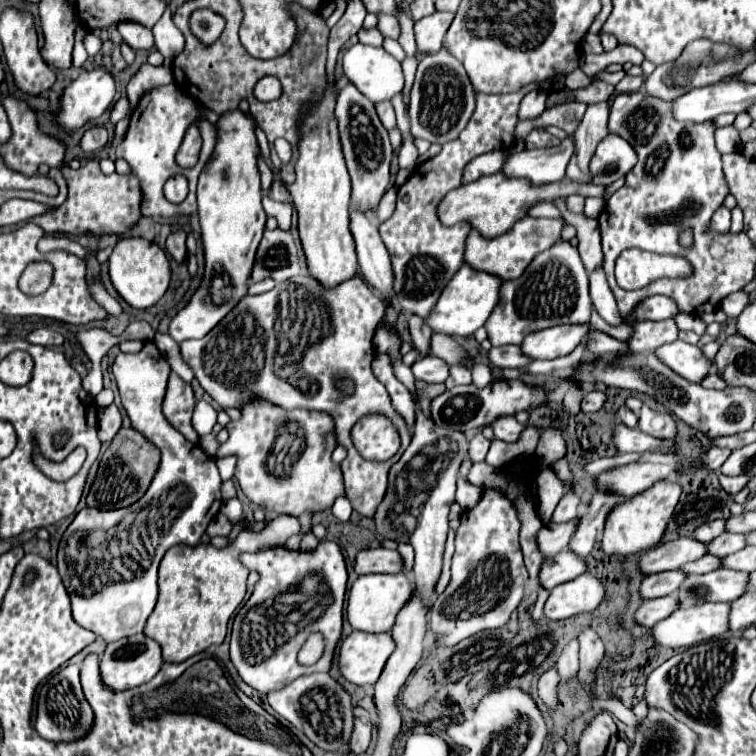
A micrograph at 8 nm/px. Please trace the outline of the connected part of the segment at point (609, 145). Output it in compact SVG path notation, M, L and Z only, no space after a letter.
M608 134L596 148L596 154L590 162L592 184L610 186L618 178L630 172L636 164L636 152L622 136Z

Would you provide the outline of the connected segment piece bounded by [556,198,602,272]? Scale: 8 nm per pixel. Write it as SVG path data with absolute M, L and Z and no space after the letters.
M558 198L556 206L560 208L564 220L576 228L576 238L578 238L578 252L580 258L586 266L586 270L594 270L596 266L602 266L602 248L600 248L600 230L598 230L598 220L588 218L582 214L570 214L564 208L564 200Z

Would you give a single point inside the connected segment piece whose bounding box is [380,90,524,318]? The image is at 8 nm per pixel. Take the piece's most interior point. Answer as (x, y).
(425, 254)

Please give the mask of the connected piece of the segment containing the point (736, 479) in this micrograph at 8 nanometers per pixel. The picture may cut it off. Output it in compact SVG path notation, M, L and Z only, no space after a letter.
M720 474L718 476L720 478L720 486L728 492L728 494L736 494L736 492L740 492L746 484L748 484L748 476L724 476L724 474Z

